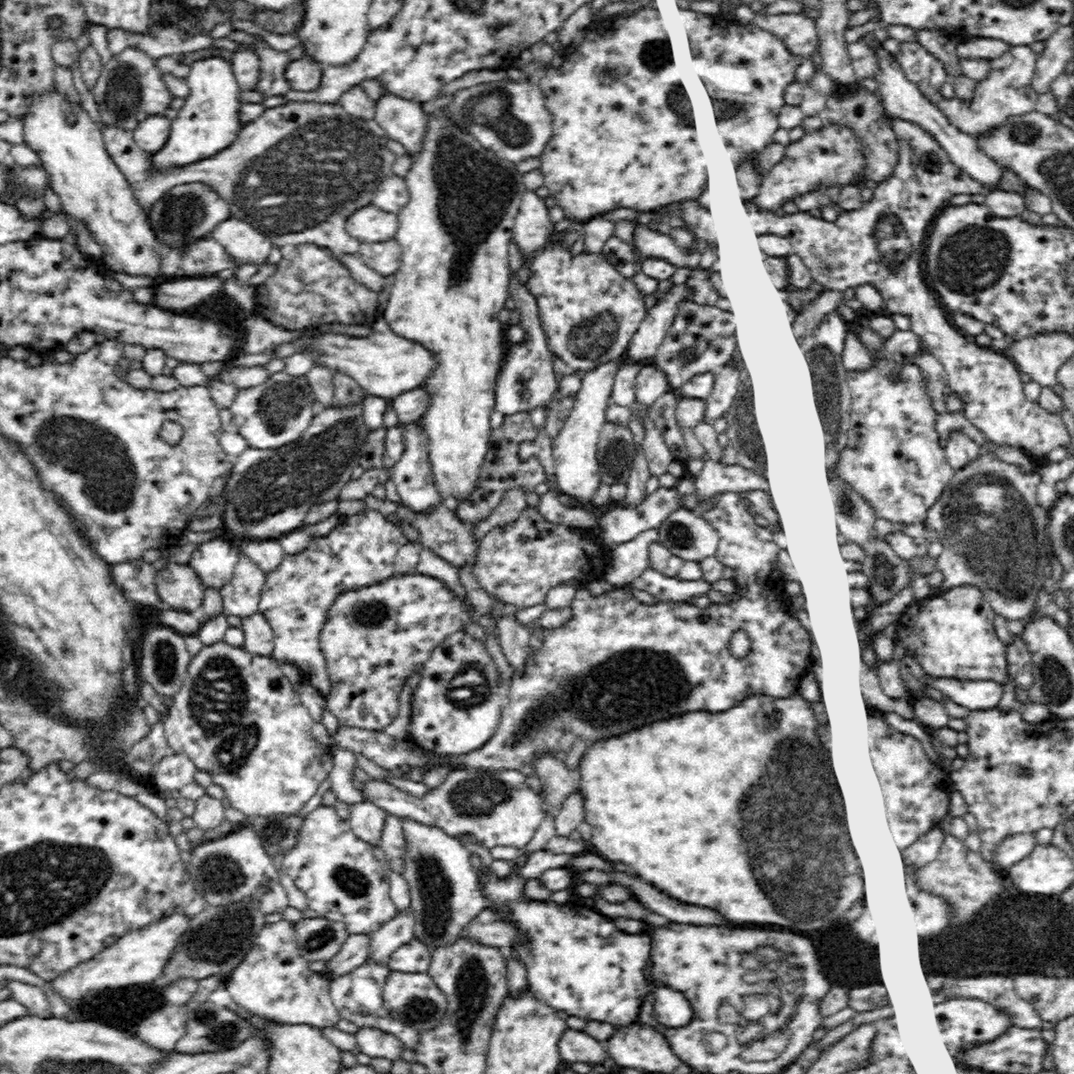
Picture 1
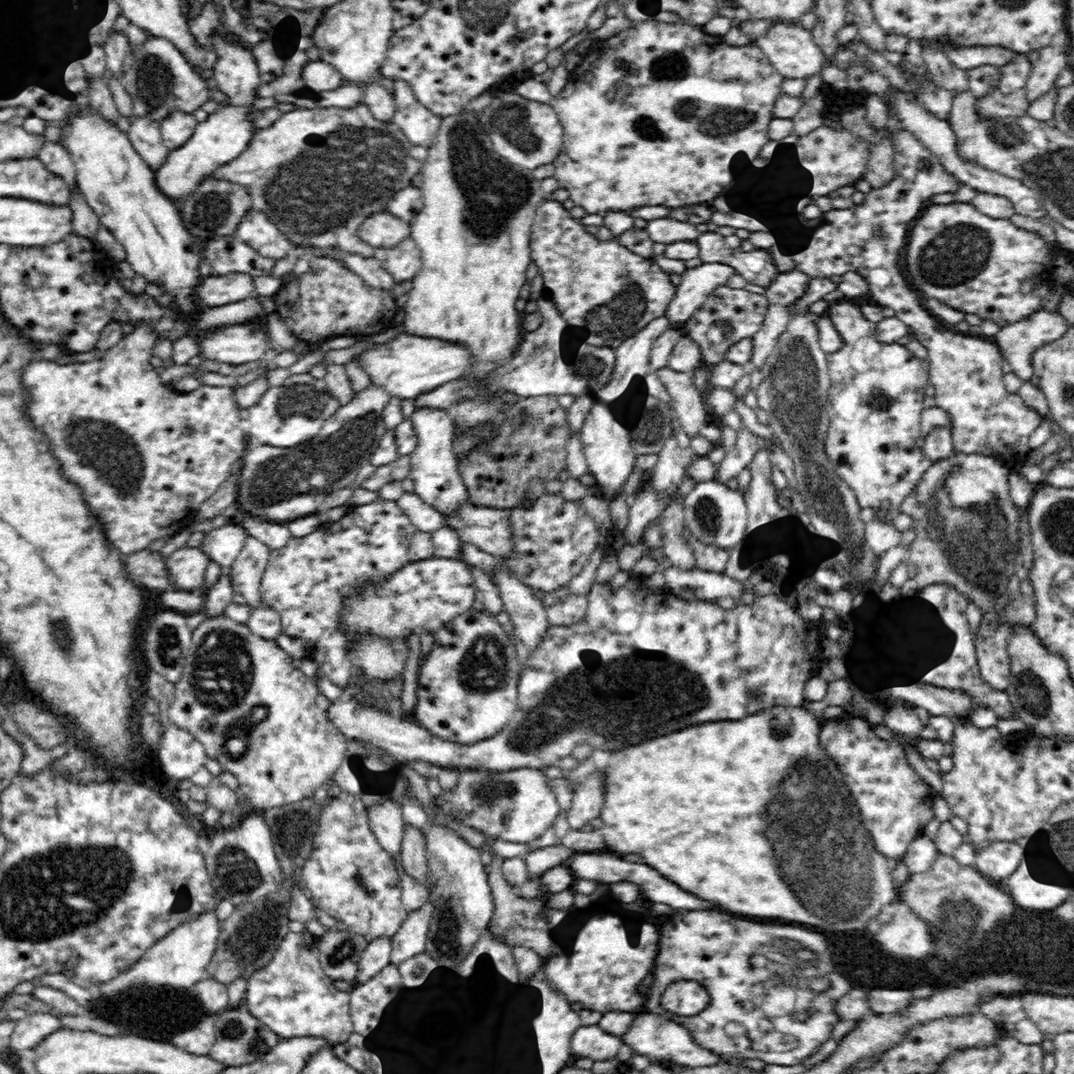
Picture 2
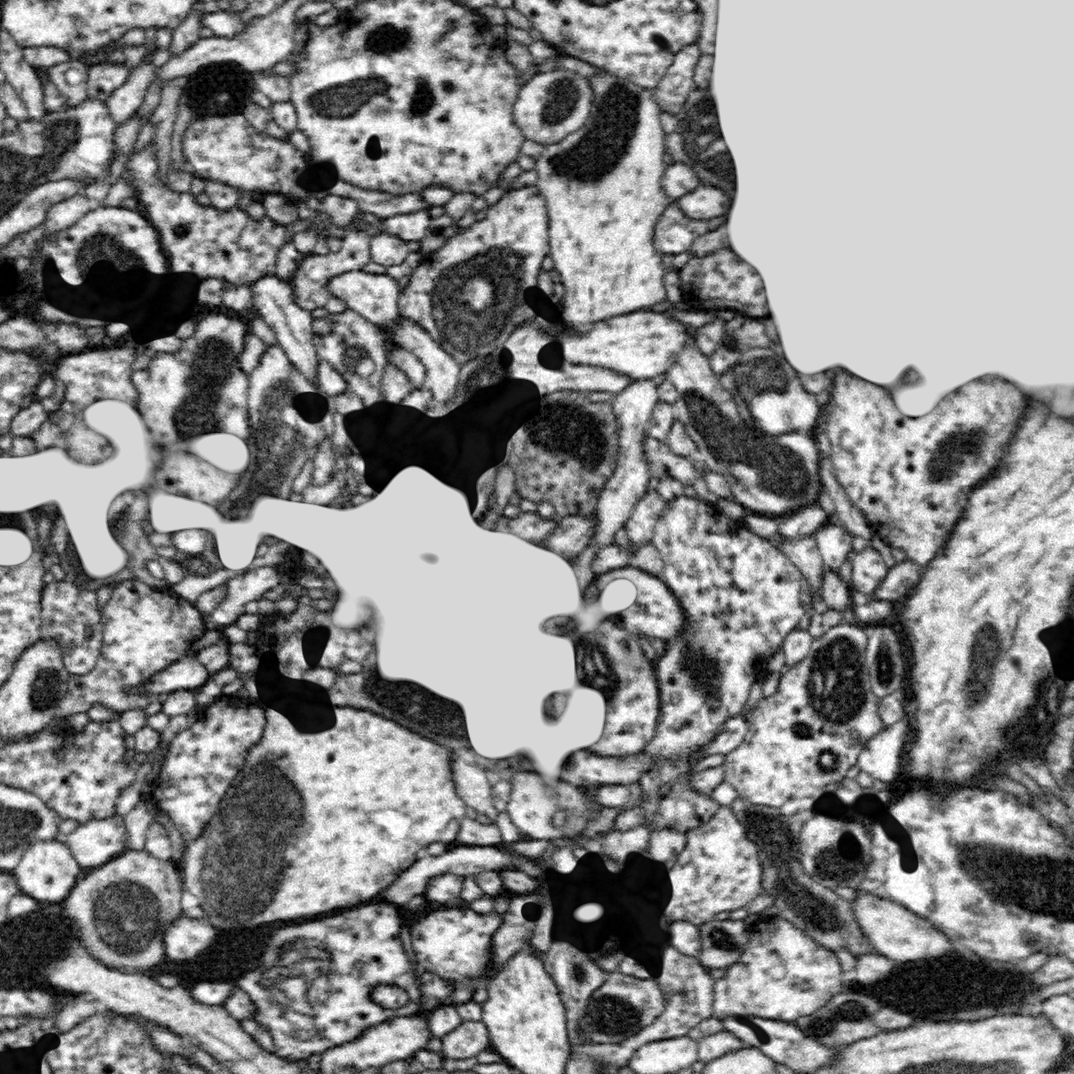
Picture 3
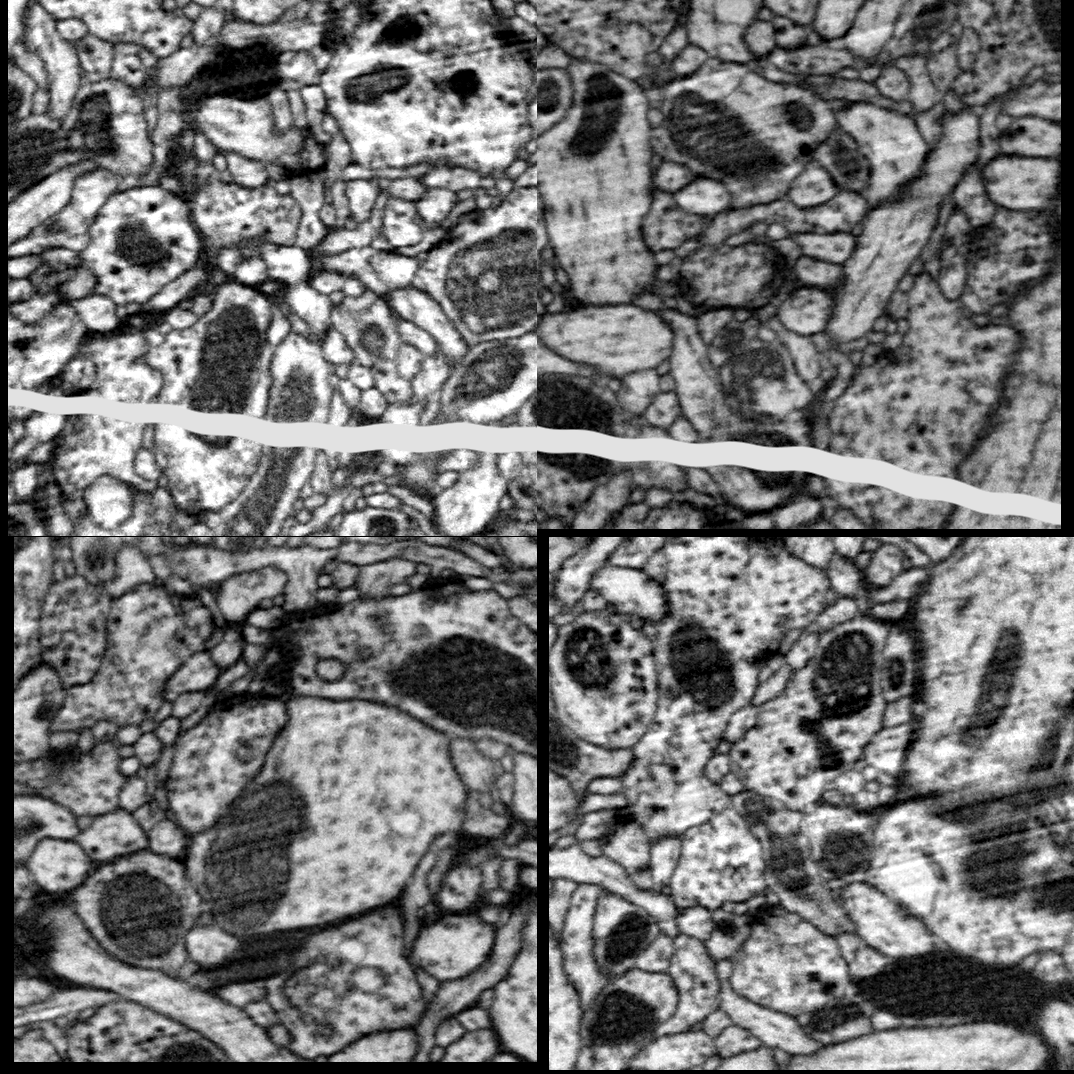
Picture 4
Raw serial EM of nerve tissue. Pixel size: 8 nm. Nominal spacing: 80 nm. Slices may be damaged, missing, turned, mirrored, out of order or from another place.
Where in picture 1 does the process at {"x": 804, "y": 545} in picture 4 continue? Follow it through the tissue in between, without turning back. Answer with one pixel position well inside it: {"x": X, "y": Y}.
{"x": 243, "y": 597}

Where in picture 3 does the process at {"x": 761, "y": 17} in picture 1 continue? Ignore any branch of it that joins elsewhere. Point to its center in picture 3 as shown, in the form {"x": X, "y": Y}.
{"x": 266, "y": 41}

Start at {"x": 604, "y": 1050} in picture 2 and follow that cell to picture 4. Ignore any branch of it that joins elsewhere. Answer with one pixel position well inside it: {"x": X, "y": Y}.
{"x": 473, "y": 1049}

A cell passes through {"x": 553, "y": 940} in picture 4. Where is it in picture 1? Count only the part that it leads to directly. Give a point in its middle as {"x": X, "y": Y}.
{"x": 524, "y": 1052}

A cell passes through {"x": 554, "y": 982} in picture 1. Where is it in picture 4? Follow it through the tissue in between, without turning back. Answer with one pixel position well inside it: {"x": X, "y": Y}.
{"x": 457, "y": 945}

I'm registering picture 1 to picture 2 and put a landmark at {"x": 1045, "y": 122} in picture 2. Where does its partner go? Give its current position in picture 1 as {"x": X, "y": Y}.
{"x": 1049, "y": 115}

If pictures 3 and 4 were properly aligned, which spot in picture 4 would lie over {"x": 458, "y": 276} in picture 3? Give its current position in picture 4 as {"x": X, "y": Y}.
{"x": 473, "y": 265}

